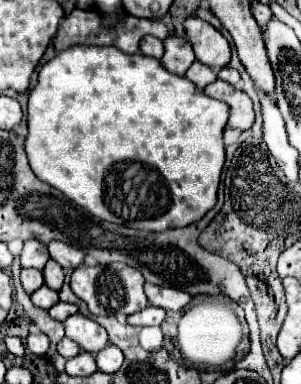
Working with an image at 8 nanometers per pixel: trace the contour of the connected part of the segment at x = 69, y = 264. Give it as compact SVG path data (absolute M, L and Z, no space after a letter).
M51 241L47 247L51 259L55 259L63 269L77 269L85 259L85 253L81 249L67 245L63 241Z

